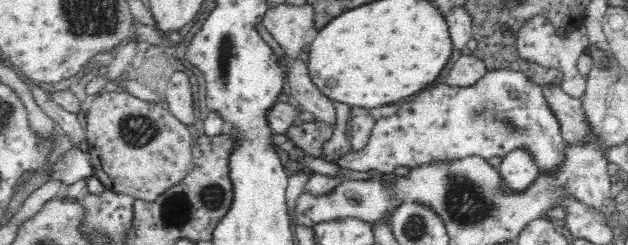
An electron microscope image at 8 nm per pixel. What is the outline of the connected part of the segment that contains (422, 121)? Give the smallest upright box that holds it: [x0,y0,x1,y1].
[338,69,566,176]

